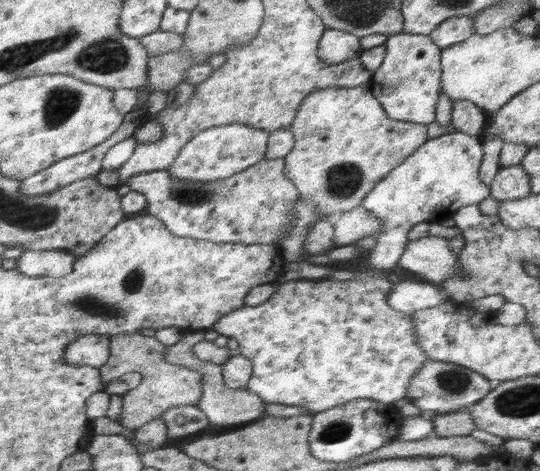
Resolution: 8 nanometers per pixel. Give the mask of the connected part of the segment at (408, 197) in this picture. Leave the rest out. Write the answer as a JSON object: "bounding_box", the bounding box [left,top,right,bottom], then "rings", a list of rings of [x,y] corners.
{"bounding_box":[204,131,490,415],"rings":[[[454,131],[437,138],[427,139],[425,144],[419,145],[401,164],[395,166],[388,172],[375,186],[367,193],[365,200],[361,202],[361,207],[365,211],[369,211],[374,214],[377,218],[382,220],[382,230],[380,234],[375,234],[377,243],[373,247],[362,255],[359,263],[357,264],[357,271],[353,271],[356,276],[350,278],[350,280],[337,280],[333,277],[321,278],[319,280],[309,279],[295,279],[293,281],[287,281],[280,285],[277,292],[270,296],[264,303],[258,304],[257,306],[244,306],[238,308],[237,311],[233,311],[223,318],[218,320],[213,327],[206,328],[204,331],[215,330],[221,334],[221,336],[233,337],[238,342],[238,348],[240,355],[244,356],[252,362],[252,375],[247,383],[247,388],[258,394],[265,403],[274,404],[285,404],[287,406],[299,406],[299,408],[307,409],[311,415],[319,412],[324,412],[327,409],[337,407],[341,404],[357,400],[358,398],[370,398],[383,404],[395,404],[398,400],[406,398],[407,387],[409,386],[410,380],[419,372],[424,362],[428,360],[428,356],[425,351],[419,346],[418,340],[415,336],[415,323],[411,315],[407,313],[399,312],[389,306],[387,297],[389,291],[392,289],[392,283],[384,278],[384,274],[390,271],[391,268],[397,266],[399,257],[403,254],[407,243],[411,240],[407,239],[407,233],[415,224],[419,222],[443,222],[444,220],[453,218],[455,212],[459,208],[467,207],[470,205],[477,205],[479,202],[488,198],[490,194],[490,188],[483,184],[478,177],[478,170],[484,155],[482,149],[482,139],[476,136],[465,134],[464,132]]]}

